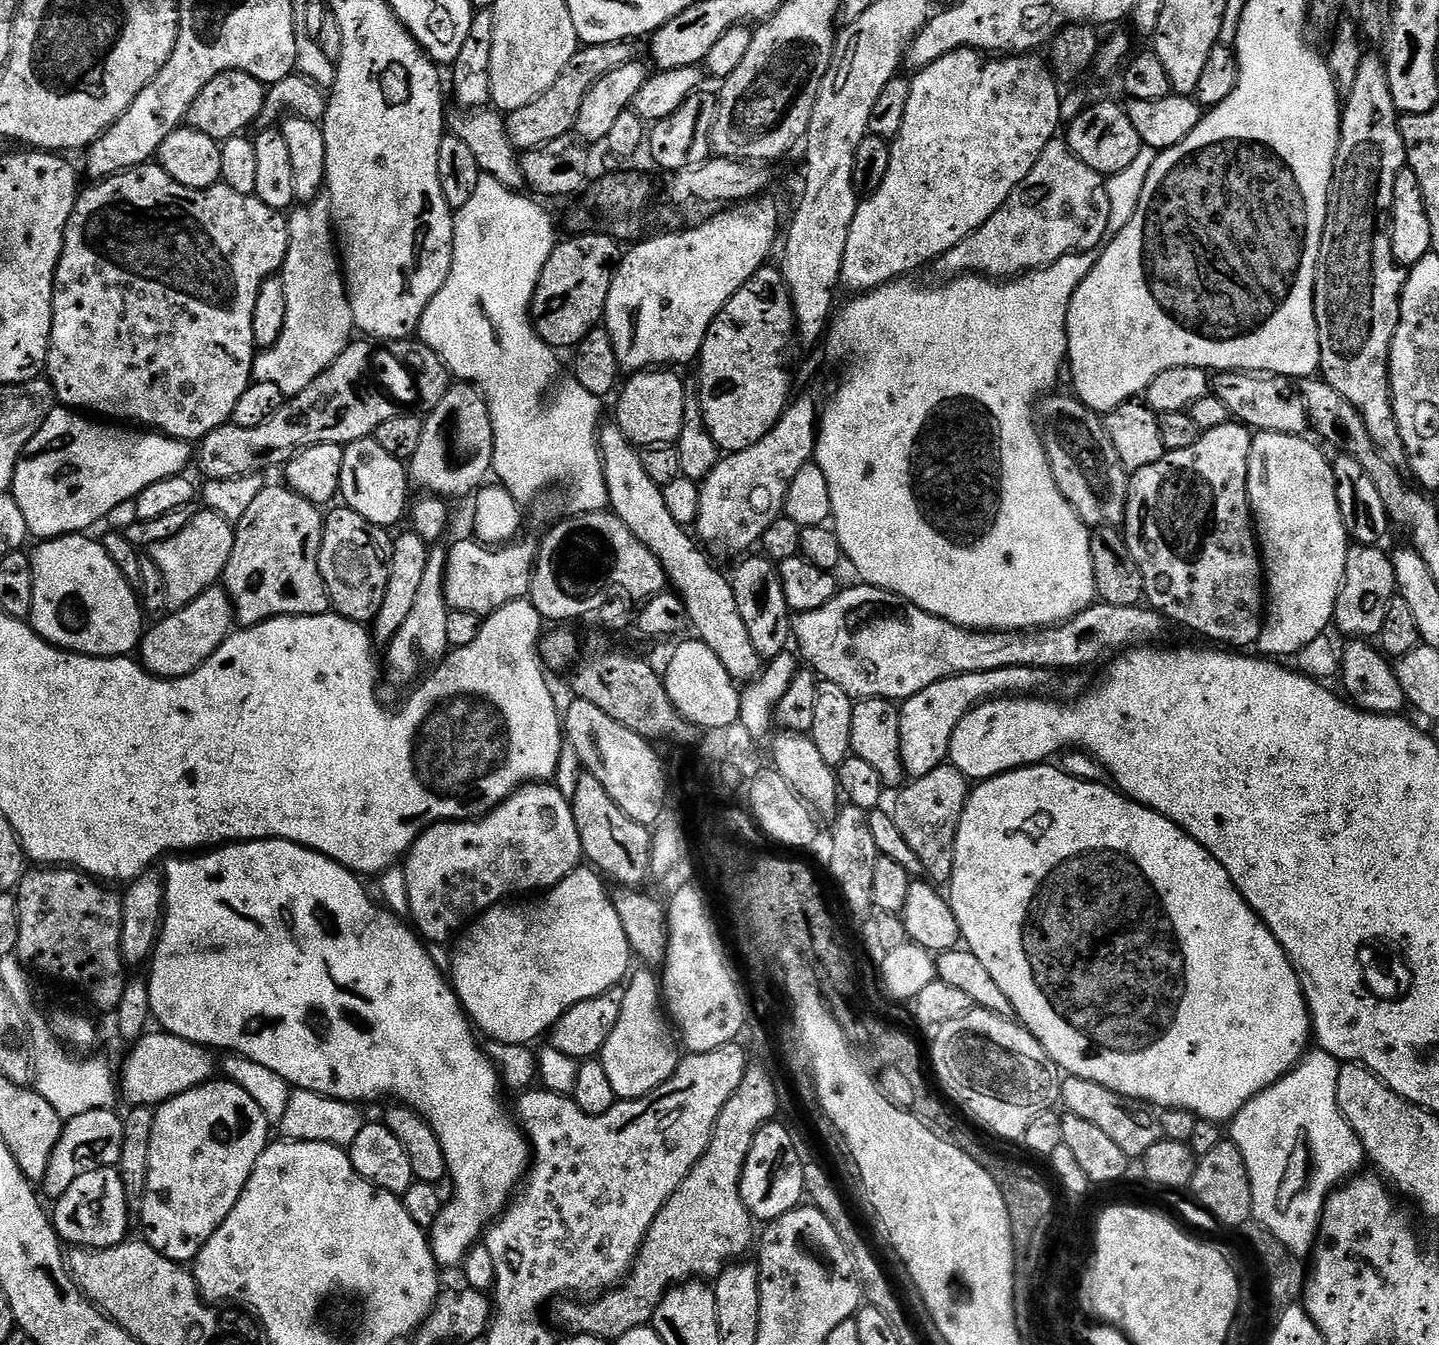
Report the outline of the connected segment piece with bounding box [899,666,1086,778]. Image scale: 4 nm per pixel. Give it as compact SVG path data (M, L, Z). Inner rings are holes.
M1006 666L1002 670L986 670L974 674L958 674L954 678L942 678L926 690L899 705L900 737L902 738L902 766L909 777L930 774L938 765L949 759L952 735L967 712L977 704L985 704L993 698L1007 696L1035 696L1037 698L1076 698L1086 685L1080 674L1065 674L1054 668L1030 666Z

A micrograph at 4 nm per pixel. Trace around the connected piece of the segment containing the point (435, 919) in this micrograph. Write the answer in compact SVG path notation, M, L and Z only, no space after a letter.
M548 782L526 784L514 794L510 794L510 798L503 800L494 811L480 817L479 820L458 820L443 824L433 824L412 843L412 847L406 853L406 859L403 861L402 867L406 876L406 888L409 891L410 920L414 925L415 931L425 941L431 942L431 940L436 940L432 942L444 942L440 940L448 939L451 941L465 925L475 920L480 913L488 911L489 908L496 904L507 901L511 897L508 896L511 892L524 892L520 894L543 893L545 890L555 887L556 884L562 882L569 874L581 867L584 851L582 850L582 842L578 838L578 826L574 826L574 814L572 813L569 797L565 793L563 796L558 789L551 788L552 786Z

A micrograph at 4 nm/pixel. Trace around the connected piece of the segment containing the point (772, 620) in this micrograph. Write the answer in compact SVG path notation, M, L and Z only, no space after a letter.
M749 555L733 572L730 572L734 602L738 602L738 614L742 614L742 622L746 622L746 630L750 634L750 642L754 642L754 650L758 650L761 661L767 662L775 656L785 655L784 648L793 639L793 613L786 602L786 594L782 594L780 570L767 556Z

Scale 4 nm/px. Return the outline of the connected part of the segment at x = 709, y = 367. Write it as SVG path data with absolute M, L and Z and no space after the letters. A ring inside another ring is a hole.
M776 266L759 268L714 318L700 347L698 379L704 421L721 453L741 452L766 438L788 407L790 368L784 359L795 330L790 290Z

